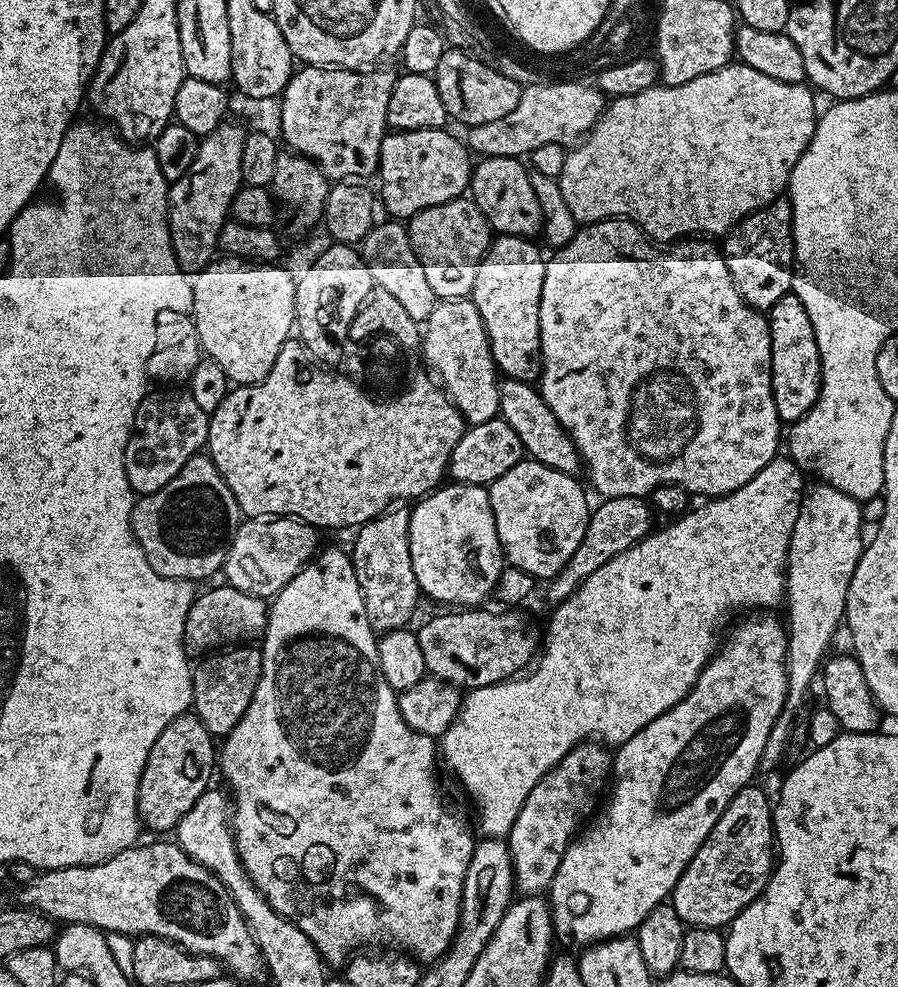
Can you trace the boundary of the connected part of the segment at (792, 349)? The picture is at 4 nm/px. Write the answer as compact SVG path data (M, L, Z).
M794 295L783 296L774 302L774 306L767 309L768 329L772 339L772 393L774 406L778 410L781 421L795 422L805 416L814 406L820 393L820 355L818 342L814 338L814 326L810 322L810 314L806 314L806 306L798 302Z

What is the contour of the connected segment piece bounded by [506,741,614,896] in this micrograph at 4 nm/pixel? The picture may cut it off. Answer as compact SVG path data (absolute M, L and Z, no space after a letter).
M584 741L583 744L573 747L570 753L562 758L562 762L550 769L531 790L519 811L518 818L515 819L514 826L506 837L508 849L511 852L512 868L515 871L513 887L519 895L537 895L551 887L565 850L575 839L581 826L593 815L592 810L600 796L599 792L603 790L607 780L609 783L613 768L613 755L605 745Z

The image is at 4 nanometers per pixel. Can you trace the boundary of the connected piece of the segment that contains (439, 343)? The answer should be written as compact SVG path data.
M472 299L437 302L430 318L423 321L422 335L424 360L433 368L431 371L438 377L453 406L464 415L465 421L473 425L497 419L500 414L498 386L501 377L490 354L490 342L486 326L482 326L482 314L478 314L478 306L474 306Z

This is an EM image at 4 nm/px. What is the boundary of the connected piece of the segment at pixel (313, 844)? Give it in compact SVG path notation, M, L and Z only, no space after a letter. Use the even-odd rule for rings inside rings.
M328 548L323 552L324 549L297 576L290 578L290 582L286 582L286 586L282 586L280 592L271 597L268 604L268 626L264 629L262 637L264 657L262 658L260 681L254 690L254 698L250 702L246 714L242 714L238 726L234 726L234 730L230 730L230 734L223 737L222 747L218 752L218 772L219 775L220 772L224 775L224 780L228 783L229 788L227 788L227 791L230 793L230 823L232 826L232 836L236 839L238 858L242 862L246 874L254 882L257 890L270 902L272 909L278 914L282 914L290 922L294 922L294 926L298 926L298 930L302 930L302 934L306 934L306 938L310 938L310 942L314 942L314 946L320 951L320 955L324 957L325 965L343 965L353 955L354 950L363 949L360 948L363 944L391 946L401 953L411 954L417 961L425 962L424 960L428 960L427 962L435 962L452 945L452 939L456 936L456 929L460 927L460 903L462 902L462 886L466 882L466 866L470 866L472 851L475 850L478 840L477 837L472 837L472 828L468 825L467 818L462 813L455 812L450 805L444 804L444 796L440 793L439 786L436 785L436 764L438 768L437 741L433 737L419 733L418 730L411 729L403 721L402 714L399 713L397 693L388 685L386 678L382 678L382 670L378 666L378 650L376 649L378 636L377 633L372 631L370 618L366 618L366 606L362 602L362 590L358 586L358 578L354 574L354 566L352 565L349 553L347 551L339 552L336 548Z

